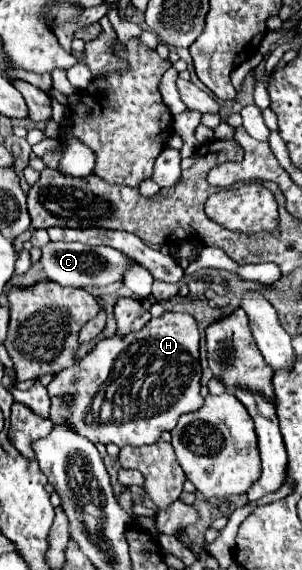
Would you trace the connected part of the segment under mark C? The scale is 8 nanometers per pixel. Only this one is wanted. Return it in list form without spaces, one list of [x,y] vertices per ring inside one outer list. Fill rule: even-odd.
[[[48,242],[42,248],[42,260],[46,274],[50,280],[60,286],[108,286],[122,280],[124,268],[130,262],[130,256],[114,250],[110,246],[86,246],[80,242]]]

